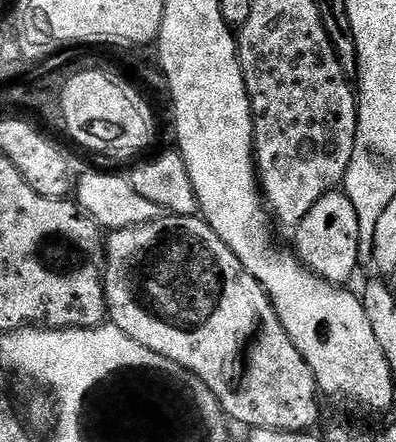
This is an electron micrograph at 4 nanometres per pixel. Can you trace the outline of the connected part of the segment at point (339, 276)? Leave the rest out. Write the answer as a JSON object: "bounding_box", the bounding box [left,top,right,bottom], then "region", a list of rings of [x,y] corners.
{"bounding_box":[295,189,362,287],"region":[[[340,189],[328,190],[315,208],[303,216],[295,231],[297,247],[295,253],[313,274],[318,274],[325,282],[344,287],[353,278],[357,262],[362,261],[359,244],[359,216],[355,216],[355,204]]]}

